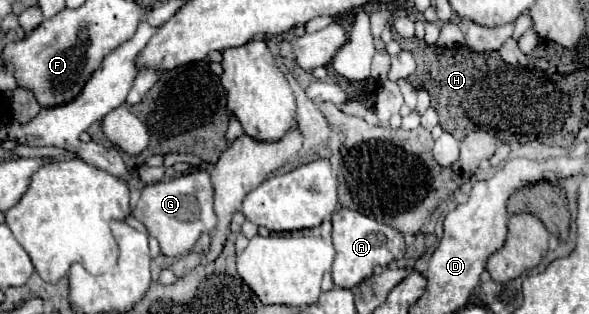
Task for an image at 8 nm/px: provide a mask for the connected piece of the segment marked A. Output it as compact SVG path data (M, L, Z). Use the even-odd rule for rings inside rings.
M344 207L332 213L332 241L336 249L336 257L332 263L332 279L334 285L346 289L356 287L360 281L372 275L374 267L388 265L404 251L404 237L396 229Z

